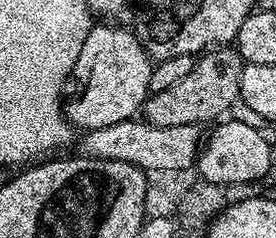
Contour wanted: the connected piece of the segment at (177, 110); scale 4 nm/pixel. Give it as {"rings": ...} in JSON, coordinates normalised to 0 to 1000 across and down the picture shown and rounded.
{"rings":[[[775,197],[725,227],[699,261],[699,294],[667,332],[649,332],[649,349],[605,366],[605,382],[543,391],[529,408],[518,445],[522,504],[562,534],[743,534],[743,521],[754,529],[812,496],[826,479],[815,471],[844,437],[862,437],[877,269],[873,227],[844,197]]]}

